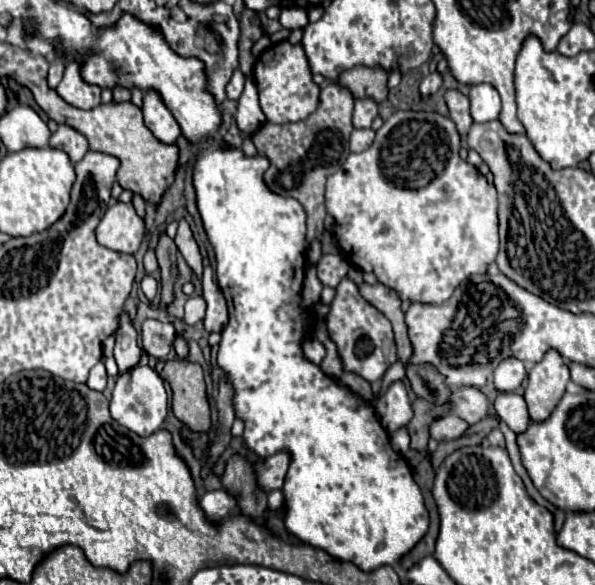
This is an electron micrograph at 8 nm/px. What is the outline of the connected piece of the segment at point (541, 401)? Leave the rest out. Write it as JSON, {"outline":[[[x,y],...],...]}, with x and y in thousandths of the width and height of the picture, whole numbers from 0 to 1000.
{"outline":[[[921,600],[914,614],[891,631],[881,682],[894,720],[918,720],[918,713],[924,713],[931,696],[951,672],[955,651],[955,624],[934,600]]]}

